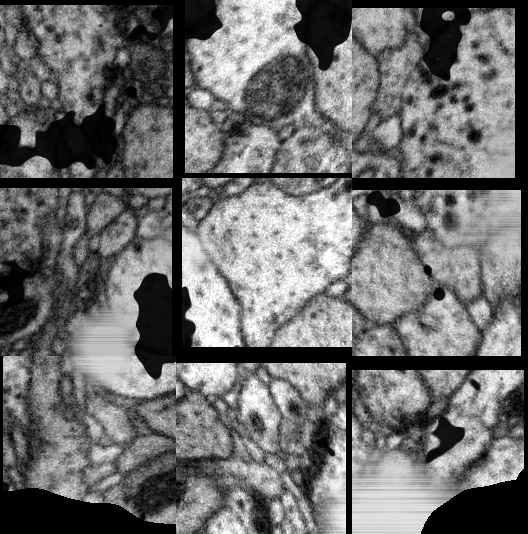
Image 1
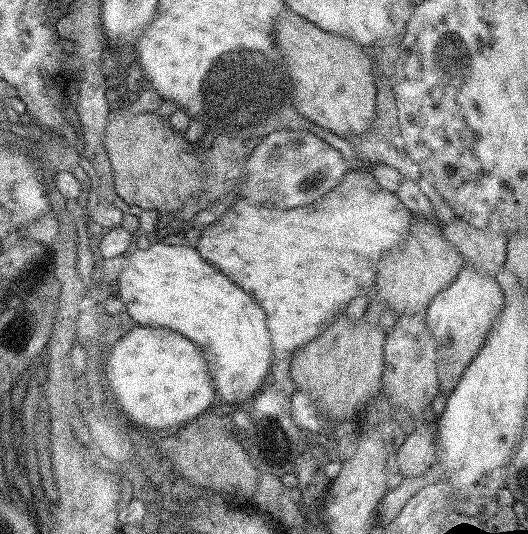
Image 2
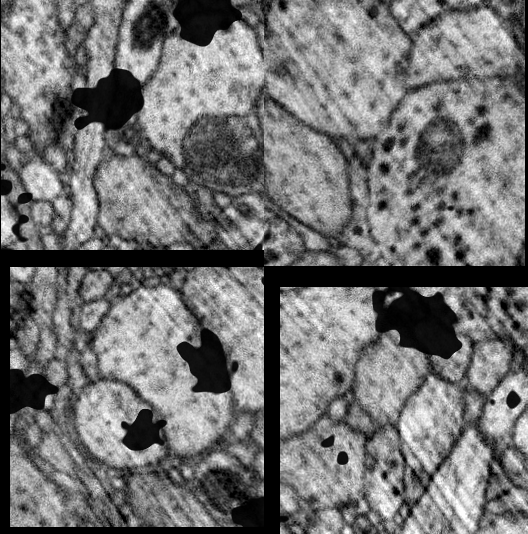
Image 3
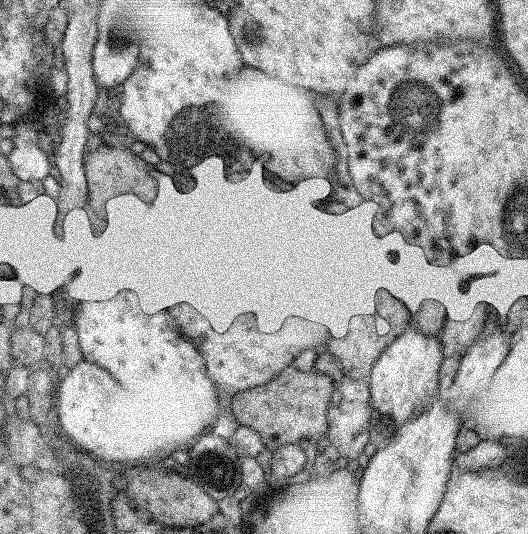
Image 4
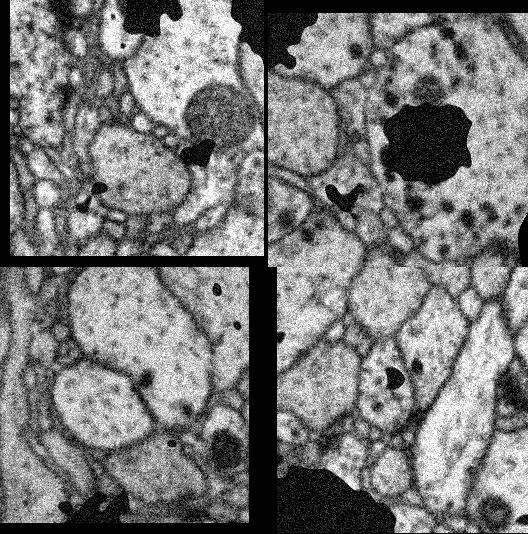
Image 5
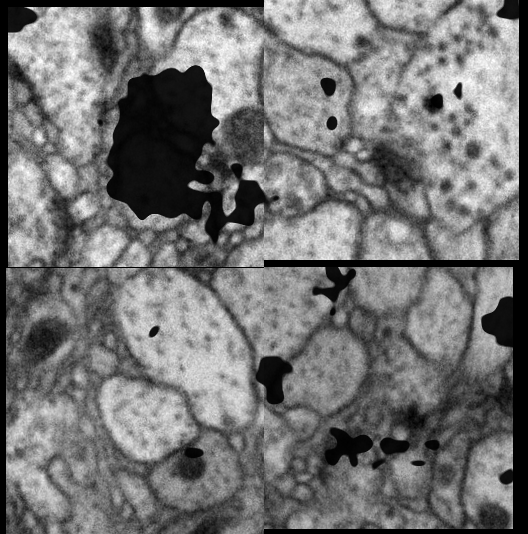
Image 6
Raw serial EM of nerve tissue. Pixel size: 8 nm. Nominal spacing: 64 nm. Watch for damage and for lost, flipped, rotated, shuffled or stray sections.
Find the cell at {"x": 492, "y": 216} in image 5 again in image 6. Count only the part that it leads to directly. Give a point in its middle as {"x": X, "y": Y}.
{"x": 493, "y": 105}

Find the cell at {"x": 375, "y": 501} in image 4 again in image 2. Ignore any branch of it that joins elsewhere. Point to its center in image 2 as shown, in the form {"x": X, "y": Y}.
{"x": 484, "y": 421}

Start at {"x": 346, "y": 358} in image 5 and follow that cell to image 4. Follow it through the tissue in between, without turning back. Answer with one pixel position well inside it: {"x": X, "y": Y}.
{"x": 289, "y": 412}

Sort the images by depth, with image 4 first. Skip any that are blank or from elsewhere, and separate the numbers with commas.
4, 3, 2, 5, 1, 6

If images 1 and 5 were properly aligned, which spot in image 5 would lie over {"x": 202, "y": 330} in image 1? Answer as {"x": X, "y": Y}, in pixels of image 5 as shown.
{"x": 161, "y": 368}

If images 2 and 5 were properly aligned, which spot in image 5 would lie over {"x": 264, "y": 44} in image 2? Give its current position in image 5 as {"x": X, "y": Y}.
{"x": 232, "y": 77}

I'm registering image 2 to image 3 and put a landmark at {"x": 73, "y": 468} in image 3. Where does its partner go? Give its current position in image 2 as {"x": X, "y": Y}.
{"x": 117, "y": 446}

